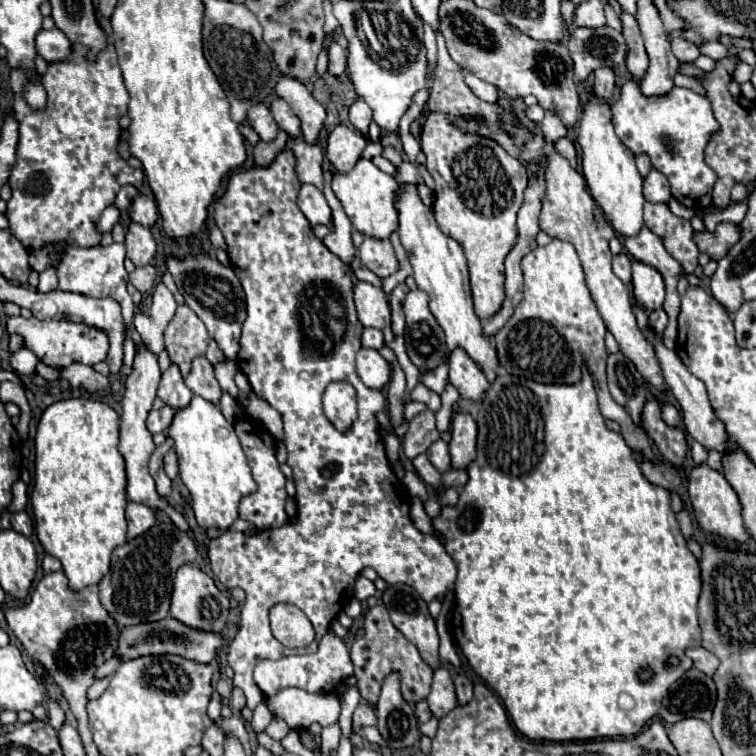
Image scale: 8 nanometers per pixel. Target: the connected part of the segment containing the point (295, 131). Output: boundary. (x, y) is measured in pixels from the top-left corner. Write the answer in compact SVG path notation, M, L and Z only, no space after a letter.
M275 98L275 100L271 102L271 112L273 112L273 118L275 118L275 122L279 124L279 128L281 128L283 132L287 132L287 136L289 136L291 140L303 136L303 134L301 134L301 122L299 122L299 118L295 116L295 112L291 110L291 106L289 106L285 100Z

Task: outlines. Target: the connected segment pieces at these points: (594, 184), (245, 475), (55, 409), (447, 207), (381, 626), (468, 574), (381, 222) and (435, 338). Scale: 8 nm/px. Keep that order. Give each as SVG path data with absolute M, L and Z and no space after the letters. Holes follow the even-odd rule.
M589 94L577 132L577 142L583 150L583 176L593 200L601 206L607 220L621 236L635 236L643 228L643 178L635 166L633 152L617 138L611 122L611 104L605 98Z
M193 396L189 406L175 412L167 434L175 442L173 450L179 458L179 476L191 494L197 524L201 528L229 528L239 516L239 500L257 490L233 424L225 420L213 402Z
M95 400L55 402L43 412L37 426L35 484L31 492L35 532L45 552L63 564L69 590L97 584L109 572L111 552L127 542L127 478L117 444L117 412Z
M431 112L423 124L423 132L421 132L421 150L427 156L425 168L429 170L429 174L435 180L435 204L433 204L433 212L435 212L435 220L439 224L439 228L455 238L467 256L467 266L469 266L469 276L471 276L471 292L473 292L473 302L475 302L475 314L481 320L491 318L503 304L505 300L505 270L503 270L503 260L509 254L509 250L515 246L517 242L517 212L523 206L523 192L527 186L527 170L523 168L523 164L509 156L507 150L501 150L501 146L497 142L493 142L491 138L481 138L479 134L465 134L463 130L459 130L457 126L453 126L451 118L447 114L441 112ZM473 160L483 160L483 170L481 166L473 166ZM473 166L473 178L463 174L463 172L471 172L467 168ZM459 168L461 176L455 174L455 170Z
M383 604L373 606L371 610L367 610L365 618L363 618L363 626L365 626L365 636L357 638L351 646L351 662L355 666L355 678L359 682L359 692L361 696L375 706L379 700L379 692L383 686L383 680L387 674L397 672L399 680L401 680L401 694L409 704L415 704L419 700L425 700L431 688L431 678L433 678L433 670L427 666L427 662L423 662L423 658L419 656L419 650L393 626L387 610Z
M583 370L581 382L569 386L541 384L529 378L517 378L513 374L499 372L483 396L475 422L479 430L477 458L467 466L469 482L463 486L459 502L455 506L443 506L441 514L433 518L433 528L441 534L447 554L459 568L455 582L455 622L451 622L451 634L457 646L473 670L487 682L493 692L499 694L517 730L531 740L571 742L617 736L631 738L639 734L643 726L657 716L661 700L667 694L669 686L693 666L691 658L685 654L685 648L701 644L701 628L697 622L697 600L701 594L699 562L681 536L675 512L671 534L669 492L661 486L653 486L639 472L639 466L623 436L611 432L605 426L605 418L597 406L593 380L587 370Z
M361 158L353 170L345 174L333 174L331 188L335 196L339 198L347 218L351 224L363 234L363 236L373 236L373 238L389 238L393 230L397 230L397 210L395 210L395 192L397 192L397 182L393 176L381 172L371 160Z
M409 290L403 302L407 318L405 346L409 360L423 372L433 372L447 358L445 332L429 310L429 294L423 290Z

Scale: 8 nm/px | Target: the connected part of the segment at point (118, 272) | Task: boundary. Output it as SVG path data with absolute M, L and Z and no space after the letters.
M111 244L105 248L103 246L93 246L93 248L69 246L69 248L65 248L61 264L57 266L57 274L59 274L61 290L77 292L77 294L93 296L93 298L103 298L103 296L115 298L123 308L123 324L125 324L125 332L127 332L133 324L135 306L133 306L131 296L127 292L129 278L127 278L127 270L123 266L123 260L125 260L125 246L123 244Z

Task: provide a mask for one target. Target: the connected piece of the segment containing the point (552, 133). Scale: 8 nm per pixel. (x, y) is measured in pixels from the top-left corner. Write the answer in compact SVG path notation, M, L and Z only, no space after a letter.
M545 112L545 120L541 122L539 130L541 130L541 134L545 136L545 140L551 142L551 144L553 144L557 138L567 136L567 128L561 124L561 120L559 120L553 112Z

